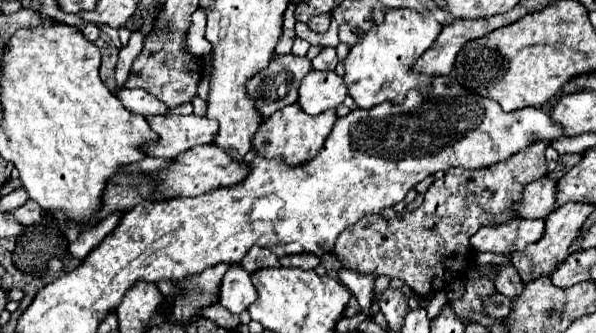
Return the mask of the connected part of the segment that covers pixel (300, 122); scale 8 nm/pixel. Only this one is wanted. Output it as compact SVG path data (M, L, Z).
M288 105L284 109L280 109L278 113L270 115L268 119L262 121L262 125L258 127L254 139L252 139L252 147L258 155L262 157L268 157L268 159L284 159L286 165L290 167L296 167L296 165L302 165L306 161L310 161L318 151L320 147L324 145L328 133L332 131L332 125L336 121L336 111L326 111L326 113L320 113L316 117L312 115L306 115L298 109L298 105Z

